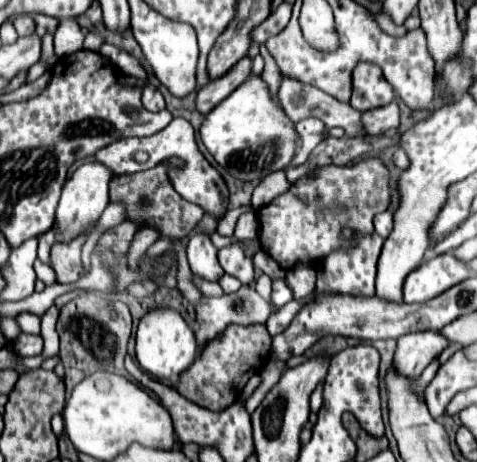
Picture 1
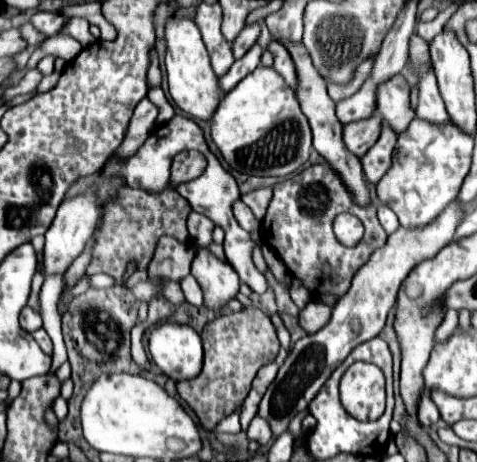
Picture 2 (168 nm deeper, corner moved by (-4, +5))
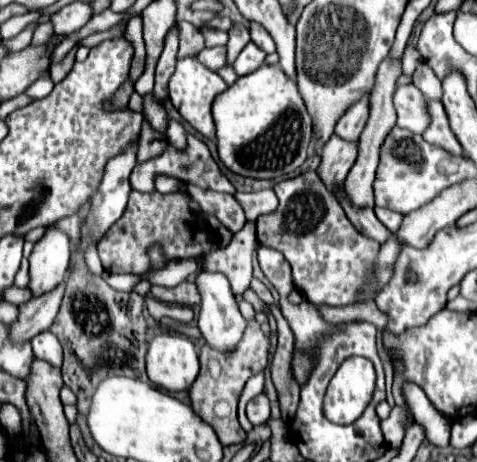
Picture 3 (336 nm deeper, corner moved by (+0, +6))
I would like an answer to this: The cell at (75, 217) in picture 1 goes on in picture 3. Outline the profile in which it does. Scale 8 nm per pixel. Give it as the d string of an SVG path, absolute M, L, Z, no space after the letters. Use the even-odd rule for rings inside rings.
M49 226L45 236L35 244L33 254L29 256L29 290L33 292L33 296L49 292L49 288L55 288L65 278L71 256L69 244L69 234L57 226Z

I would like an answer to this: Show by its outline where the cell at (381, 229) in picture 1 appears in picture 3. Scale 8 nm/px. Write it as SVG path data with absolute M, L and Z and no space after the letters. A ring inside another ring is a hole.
M375 206L375 214L377 214L377 218L381 220L381 224L385 224L391 232L395 232L395 230L399 228L401 220L403 220L401 214L397 214L397 212L393 212L393 210L387 210L387 208L379 208L379 206Z

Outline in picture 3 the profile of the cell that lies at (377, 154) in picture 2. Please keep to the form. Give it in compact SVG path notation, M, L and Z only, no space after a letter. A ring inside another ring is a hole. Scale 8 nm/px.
M385 58L385 62L381 62L379 70L377 70L377 82L373 88L373 100L371 100L371 112L369 112L369 120L365 124L365 130L359 136L359 156L353 164L353 168L347 174L345 180L345 188L349 192L349 196L353 196L353 204L369 204L373 206L373 182L375 182L375 170L379 166L379 154L381 154L381 146L387 138L387 134L391 132L391 128L395 126L395 108L393 108L393 88L395 88L395 80L401 74L401 64L399 62L391 62L389 58Z

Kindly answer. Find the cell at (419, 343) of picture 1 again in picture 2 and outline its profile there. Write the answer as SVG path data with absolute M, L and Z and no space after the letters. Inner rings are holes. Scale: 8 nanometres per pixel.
M423 391L423 395L421 395L419 411L417 413L419 413L421 425L425 425L425 427L431 427L431 425L435 425L439 421L439 411L437 411L435 403L429 399L429 393L427 391Z

